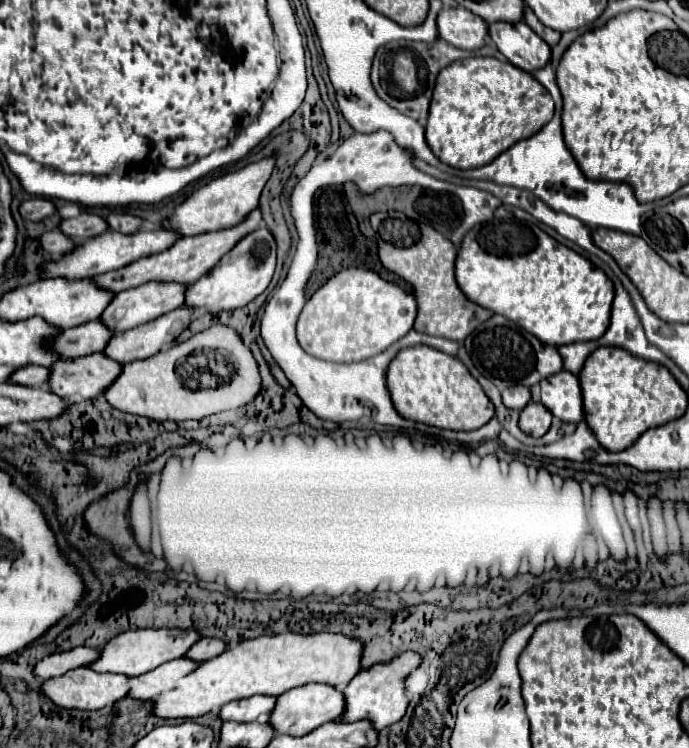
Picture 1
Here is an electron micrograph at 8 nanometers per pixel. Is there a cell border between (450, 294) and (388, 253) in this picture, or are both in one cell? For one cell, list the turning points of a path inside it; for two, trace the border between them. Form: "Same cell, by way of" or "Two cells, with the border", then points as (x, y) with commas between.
Same cell, by way of (417, 283)

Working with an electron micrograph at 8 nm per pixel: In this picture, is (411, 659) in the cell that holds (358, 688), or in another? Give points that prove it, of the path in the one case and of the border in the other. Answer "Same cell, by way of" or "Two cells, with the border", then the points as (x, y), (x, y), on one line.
Same cell, by way of (383, 676)

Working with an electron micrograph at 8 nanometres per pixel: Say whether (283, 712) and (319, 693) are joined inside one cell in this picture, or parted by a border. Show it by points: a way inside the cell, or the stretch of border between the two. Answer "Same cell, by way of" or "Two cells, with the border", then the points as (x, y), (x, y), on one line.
Same cell, by way of (299, 701)

